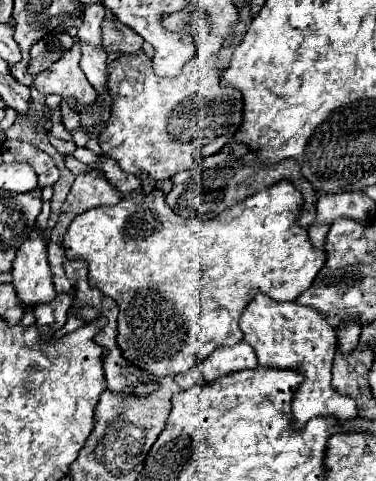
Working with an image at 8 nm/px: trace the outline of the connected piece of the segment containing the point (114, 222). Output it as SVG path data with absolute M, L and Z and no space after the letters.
M279 182L273 188L265 188L253 196L249 196L245 202L233 204L229 210L221 212L219 216L211 218L211 220L203 220L203 218L189 218L183 220L179 218L165 202L165 194L161 190L153 190L149 196L143 196L141 192L131 192L129 196L125 196L117 206L111 208L97 208L97 210L87 210L85 214L77 216L67 234L65 234L65 254L69 260L77 260L83 258L89 266L87 272L87 280L89 286L99 288L103 292L103 296L109 296L117 302L119 306L119 318L117 318L117 346L123 354L123 358L131 364L137 366L139 370L149 374L149 382L157 382L163 376L175 376L181 372L187 372L193 362L199 362L203 358L207 358L215 348L221 346L233 346L241 340L241 332L239 332L239 318L245 310L245 306L253 300L255 294L265 292L269 298L277 300L277 302L285 302L285 300L295 300L299 294L303 294L315 280L317 272L321 270L321 266L325 264L325 252L317 250L311 246L307 232L297 224L297 218L301 216L301 192L291 184L291 182Z

